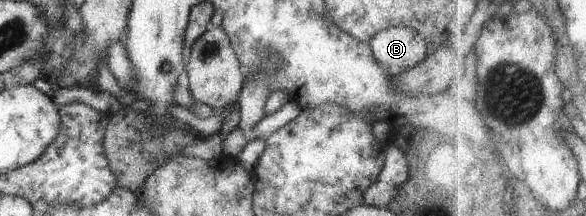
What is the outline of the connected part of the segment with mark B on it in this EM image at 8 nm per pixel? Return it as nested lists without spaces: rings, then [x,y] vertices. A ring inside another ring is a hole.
[[[398,26],[375,33],[369,44],[376,61],[391,72],[422,63],[432,49],[417,31]]]

